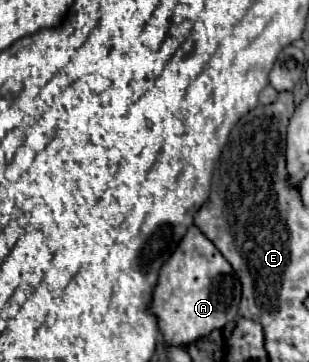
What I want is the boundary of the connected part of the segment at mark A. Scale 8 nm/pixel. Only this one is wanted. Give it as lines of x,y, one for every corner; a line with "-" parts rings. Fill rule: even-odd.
192,225
178,249
164,263
160,283
154,291
152,313
158,317
166,345
192,343
192,339
198,339
200,335
222,329
238,317
238,305
240,281
232,265
222,257
214,243
196,225

